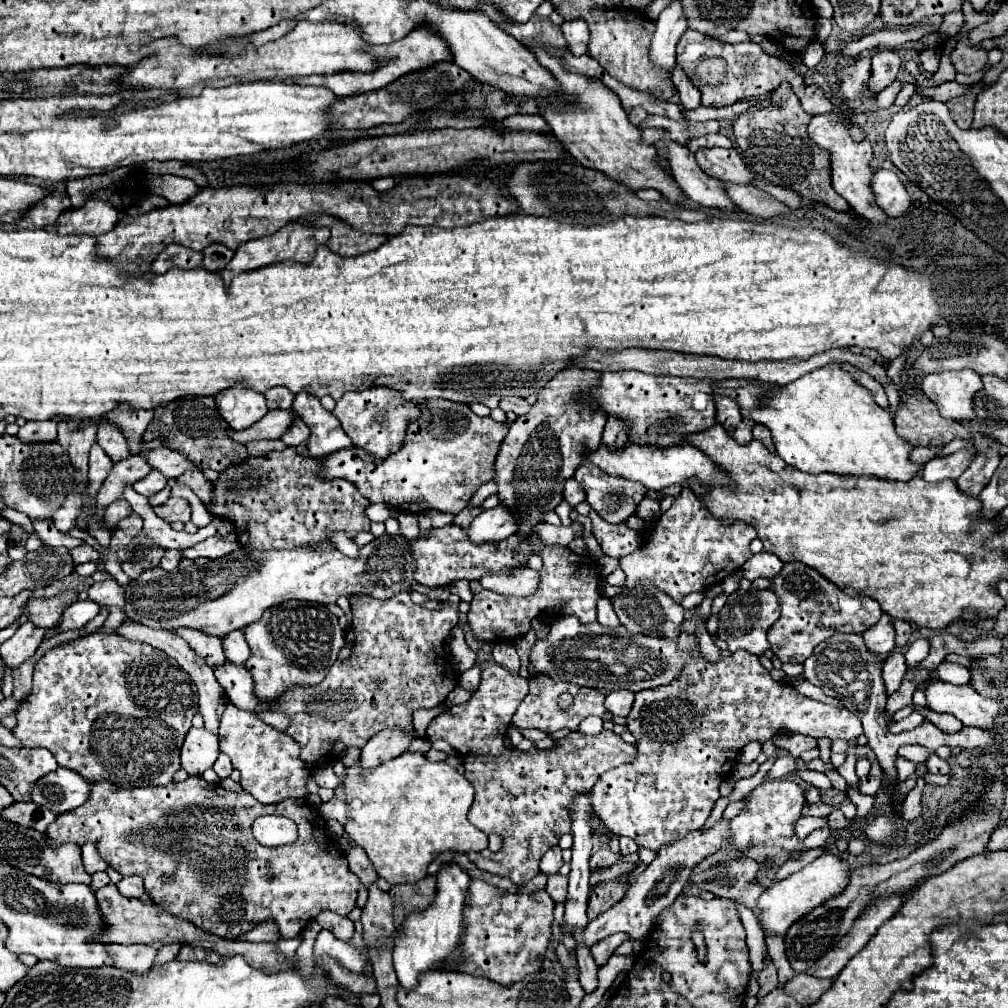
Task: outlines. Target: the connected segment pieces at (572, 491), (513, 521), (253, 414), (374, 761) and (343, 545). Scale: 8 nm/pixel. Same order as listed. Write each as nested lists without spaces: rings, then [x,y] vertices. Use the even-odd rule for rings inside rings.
[[[570,477],[566,483],[564,483],[564,499],[572,505],[572,507],[576,507],[580,501],[584,501],[584,489],[580,487],[580,483],[574,479],[574,477]]]
[[[498,505],[494,509],[478,515],[470,525],[470,541],[474,543],[498,543],[518,531],[518,519],[506,509],[506,505]]]
[[[242,385],[218,393],[216,405],[232,429],[246,429],[268,413],[264,395]]]
[[[384,729],[378,735],[374,735],[362,749],[362,767],[378,767],[380,763],[388,761],[390,757],[404,755],[414,739],[420,735],[412,731],[402,729]]]
[[[338,533],[338,535],[336,535],[336,545],[338,545],[338,549],[340,549],[342,553],[346,553],[348,557],[356,557],[356,559],[358,559],[358,545],[356,545],[352,539],[348,539],[346,535]]]

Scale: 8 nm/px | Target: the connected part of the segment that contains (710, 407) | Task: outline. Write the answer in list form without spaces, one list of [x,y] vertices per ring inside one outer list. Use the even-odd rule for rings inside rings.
[[[606,371],[602,373],[598,389],[588,397],[588,403],[598,407],[602,405],[608,415],[630,421],[630,443],[654,443],[658,447],[668,447],[678,445],[686,435],[704,431],[716,423],[713,389],[714,381],[708,379],[682,379],[640,371]]]

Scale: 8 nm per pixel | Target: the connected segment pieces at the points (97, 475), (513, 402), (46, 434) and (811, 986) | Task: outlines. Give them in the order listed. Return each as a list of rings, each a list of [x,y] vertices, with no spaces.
[[[94,443],[92,451],[90,451],[90,473],[88,473],[88,479],[90,479],[90,485],[88,485],[88,495],[90,499],[96,497],[96,493],[100,491],[104,479],[108,477],[110,469],[112,469],[112,459],[102,451],[102,447],[98,447],[98,443]]]
[[[506,397],[506,399],[500,401],[500,409],[504,409],[504,411],[510,409],[510,411],[514,411],[520,417],[522,413],[530,411],[530,405],[524,399],[520,399],[520,397]]]
[[[26,421],[16,437],[22,443],[50,443],[56,439],[56,421]]]
[[[798,973],[794,979],[790,979],[784,985],[784,991],[788,995],[794,995],[794,999],[802,1005],[802,1007],[810,1007],[812,1003],[816,1003],[828,989],[832,987],[832,979],[816,979],[810,977],[806,973]]]

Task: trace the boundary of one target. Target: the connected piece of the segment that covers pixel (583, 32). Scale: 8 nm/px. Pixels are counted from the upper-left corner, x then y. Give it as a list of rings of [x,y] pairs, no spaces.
[[[578,19],[578,21],[564,21],[562,33],[564,33],[566,45],[568,45],[572,55],[580,57],[580,55],[588,53],[590,31],[588,31],[588,27],[586,27],[586,23],[582,19]]]

